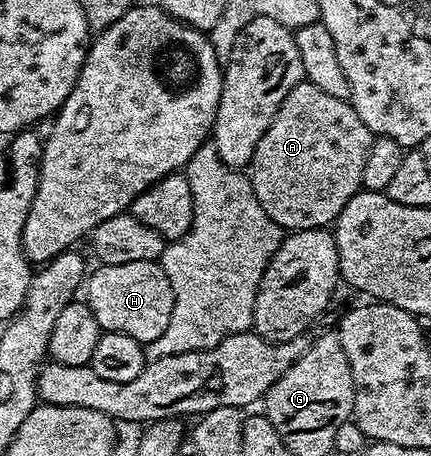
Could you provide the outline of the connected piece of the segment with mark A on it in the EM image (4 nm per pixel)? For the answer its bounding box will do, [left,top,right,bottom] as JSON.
[249,81,373,231]

